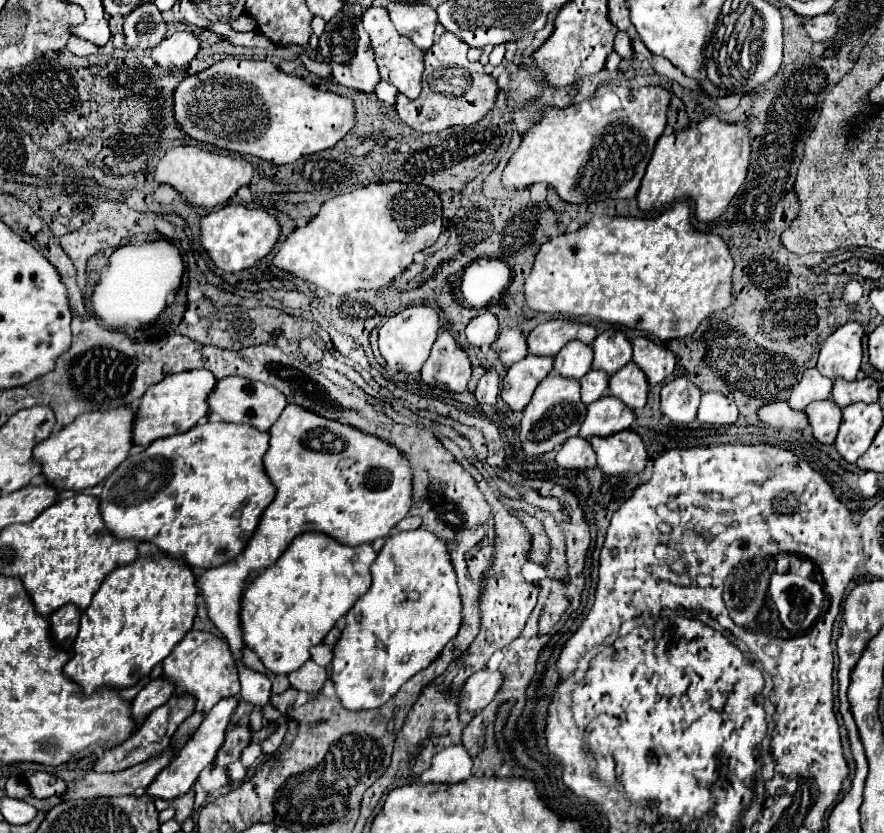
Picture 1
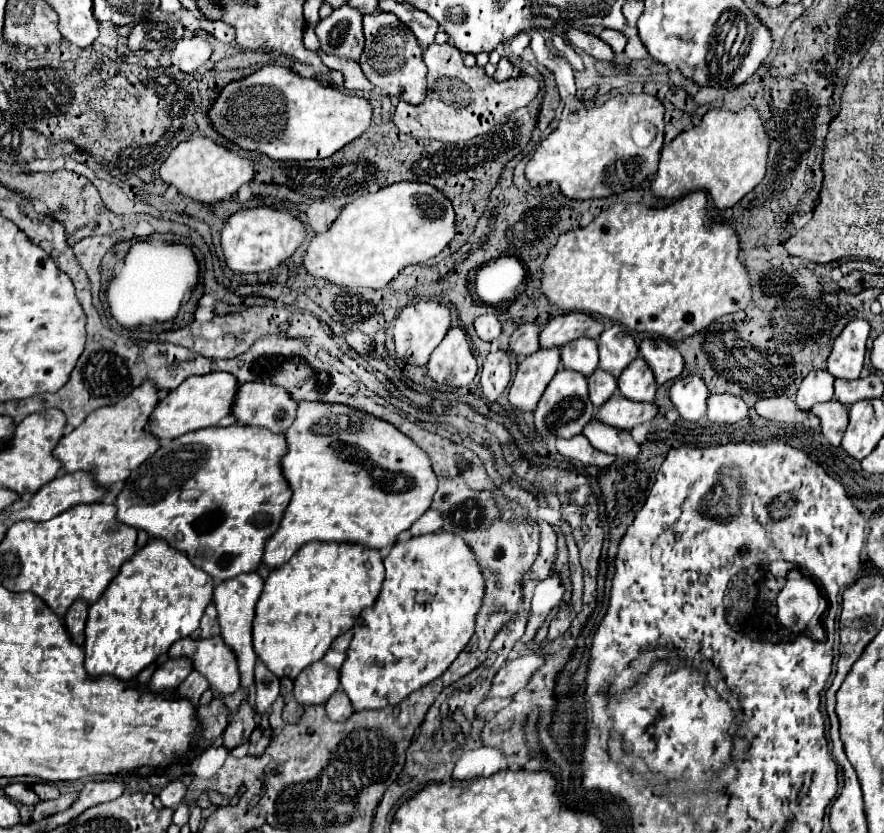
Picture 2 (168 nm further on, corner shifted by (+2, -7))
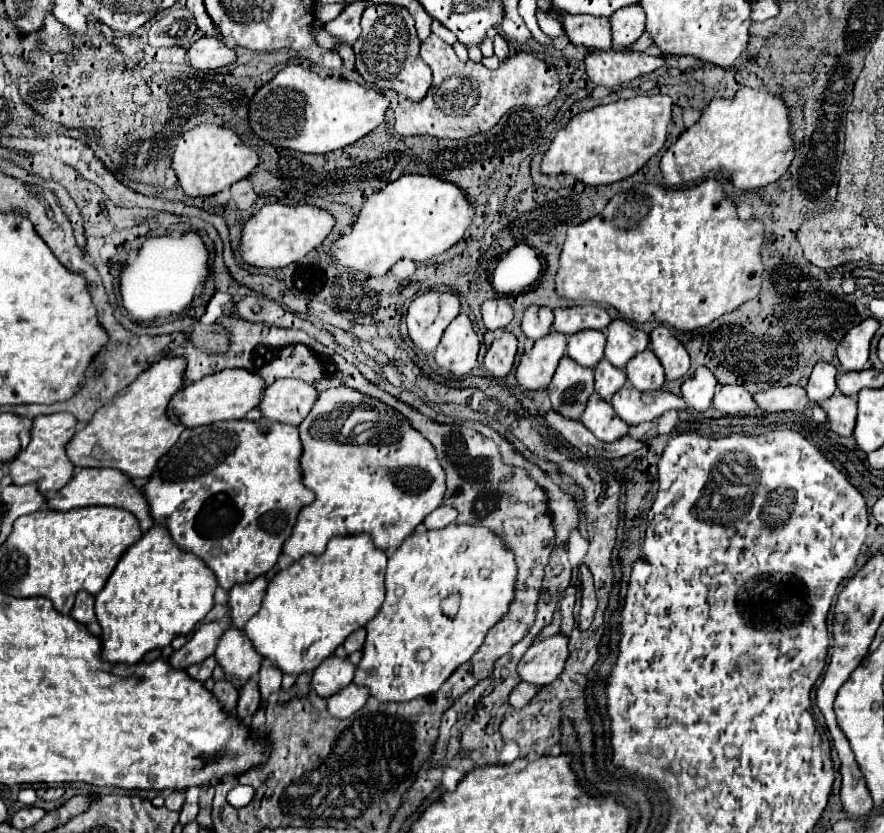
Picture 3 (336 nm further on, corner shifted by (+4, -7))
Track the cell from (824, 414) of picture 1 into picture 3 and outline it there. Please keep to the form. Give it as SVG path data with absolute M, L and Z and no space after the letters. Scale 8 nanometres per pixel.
M836 391L830 399L822 401L820 407L828 413L832 431L836 431L842 437L852 435L856 423L856 397L848 397Z

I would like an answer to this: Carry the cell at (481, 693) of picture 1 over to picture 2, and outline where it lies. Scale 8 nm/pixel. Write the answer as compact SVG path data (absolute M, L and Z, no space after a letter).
M536 653L504 663L504 667L500 667L500 671L494 675L492 687L486 695L486 699L490 699L490 697L512 697L516 691L520 691L528 683L530 675L540 665L542 665L542 659Z

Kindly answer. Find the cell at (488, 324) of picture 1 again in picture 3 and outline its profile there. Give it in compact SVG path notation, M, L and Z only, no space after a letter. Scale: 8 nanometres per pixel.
M496 297L496 299L488 299L482 305L482 319L486 329L496 331L496 329L504 329L514 317L512 305L504 299L504 297Z

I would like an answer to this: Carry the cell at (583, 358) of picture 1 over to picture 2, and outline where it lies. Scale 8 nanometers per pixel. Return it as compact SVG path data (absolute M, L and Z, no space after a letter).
M576 339L572 343L566 343L560 349L562 367L570 371L578 371L584 377L592 375L592 371L598 367L598 347L594 339Z

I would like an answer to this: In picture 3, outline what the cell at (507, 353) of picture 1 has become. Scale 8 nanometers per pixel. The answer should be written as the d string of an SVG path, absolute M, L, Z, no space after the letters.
M530 305L524 311L522 319L522 331L530 341L538 341L544 335L550 333L554 321L554 313L550 307L540 307L540 305Z

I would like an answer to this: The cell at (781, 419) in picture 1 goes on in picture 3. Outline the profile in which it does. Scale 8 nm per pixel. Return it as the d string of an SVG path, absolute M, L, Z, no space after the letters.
M786 385L786 387L768 387L766 391L758 391L754 395L754 401L764 411L796 411L804 413L810 405L806 399L806 391L798 385Z

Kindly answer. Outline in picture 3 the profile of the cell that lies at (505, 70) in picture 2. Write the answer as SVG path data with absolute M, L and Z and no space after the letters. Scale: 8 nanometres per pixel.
M494 35L494 53L496 53L496 57L502 61L502 59L506 59L506 55L510 55L510 49L508 49L508 41L502 37L502 35Z

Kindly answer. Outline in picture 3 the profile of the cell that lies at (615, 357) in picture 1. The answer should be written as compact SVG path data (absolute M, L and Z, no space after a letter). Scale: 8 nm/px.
M616 319L610 323L610 327L606 327L606 337L608 343L604 357L616 367L624 367L634 355L638 355L650 345L648 333L622 319Z

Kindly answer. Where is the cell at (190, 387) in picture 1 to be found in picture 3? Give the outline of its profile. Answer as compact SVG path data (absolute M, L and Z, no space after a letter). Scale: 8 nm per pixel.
M224 369L220 373L214 373L210 377L204 377L200 381L194 381L186 385L182 391L174 395L170 401L170 407L174 411L174 421L186 423L186 427L198 427L198 425L210 425L216 421L226 421L226 419L240 419L244 417L250 409L258 407L262 391L266 383L258 379L258 375L246 371L246 369Z

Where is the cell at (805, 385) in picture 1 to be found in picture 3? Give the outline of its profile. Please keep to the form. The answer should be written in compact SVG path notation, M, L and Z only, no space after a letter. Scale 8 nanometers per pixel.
M818 363L806 385L808 399L820 403L822 399L832 397L836 391L836 367L830 363Z

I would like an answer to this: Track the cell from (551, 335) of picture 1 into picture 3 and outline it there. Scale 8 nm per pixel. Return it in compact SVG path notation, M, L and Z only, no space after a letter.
M582 305L582 307L562 307L554 311L556 319L552 329L572 335L582 329L606 329L612 321L606 309L598 305Z

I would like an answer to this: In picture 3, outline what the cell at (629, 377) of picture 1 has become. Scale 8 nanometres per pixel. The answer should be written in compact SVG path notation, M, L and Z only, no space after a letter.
M646 349L646 351L638 353L634 359L630 359L630 363L626 365L626 373L628 373L630 385L636 387L638 391L660 389L662 383L666 381L662 363L658 363L658 357L650 349Z

